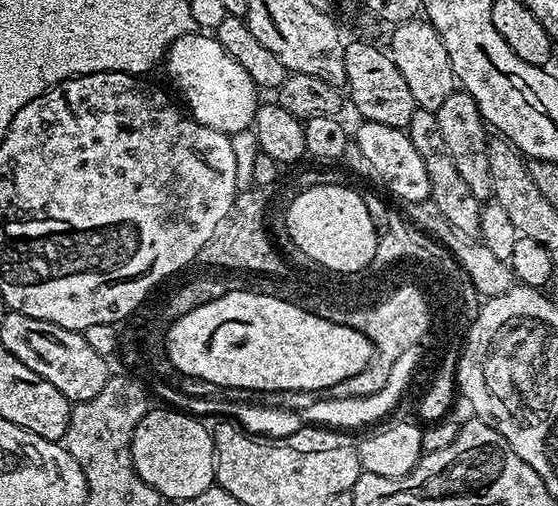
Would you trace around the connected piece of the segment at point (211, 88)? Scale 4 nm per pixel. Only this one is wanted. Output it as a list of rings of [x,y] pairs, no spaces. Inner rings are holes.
[[[192,33],[177,37],[166,53],[166,67],[172,85],[179,90],[178,98],[185,104],[191,118],[201,125],[232,136],[254,124],[261,102],[260,88],[255,86],[253,77],[249,77],[249,73],[245,73],[245,69],[221,49],[214,34]]]

